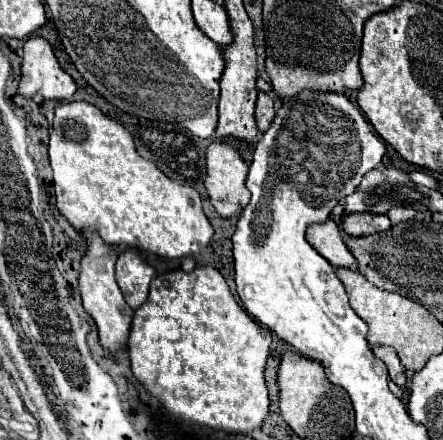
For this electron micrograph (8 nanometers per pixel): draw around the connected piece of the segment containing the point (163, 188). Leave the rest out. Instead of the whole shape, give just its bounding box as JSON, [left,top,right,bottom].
[49,102,213,258]

